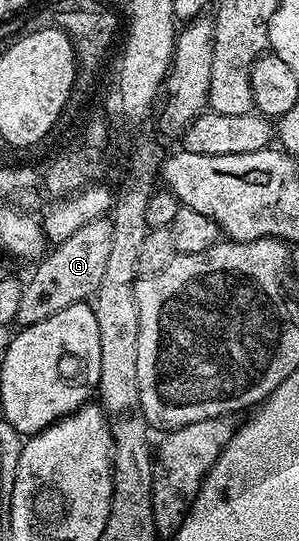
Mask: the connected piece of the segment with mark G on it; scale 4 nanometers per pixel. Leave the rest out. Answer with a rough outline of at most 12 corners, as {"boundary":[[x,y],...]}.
{"boundary":[[112,220],[55,244],[24,283],[29,327],[91,300],[106,273]]}

